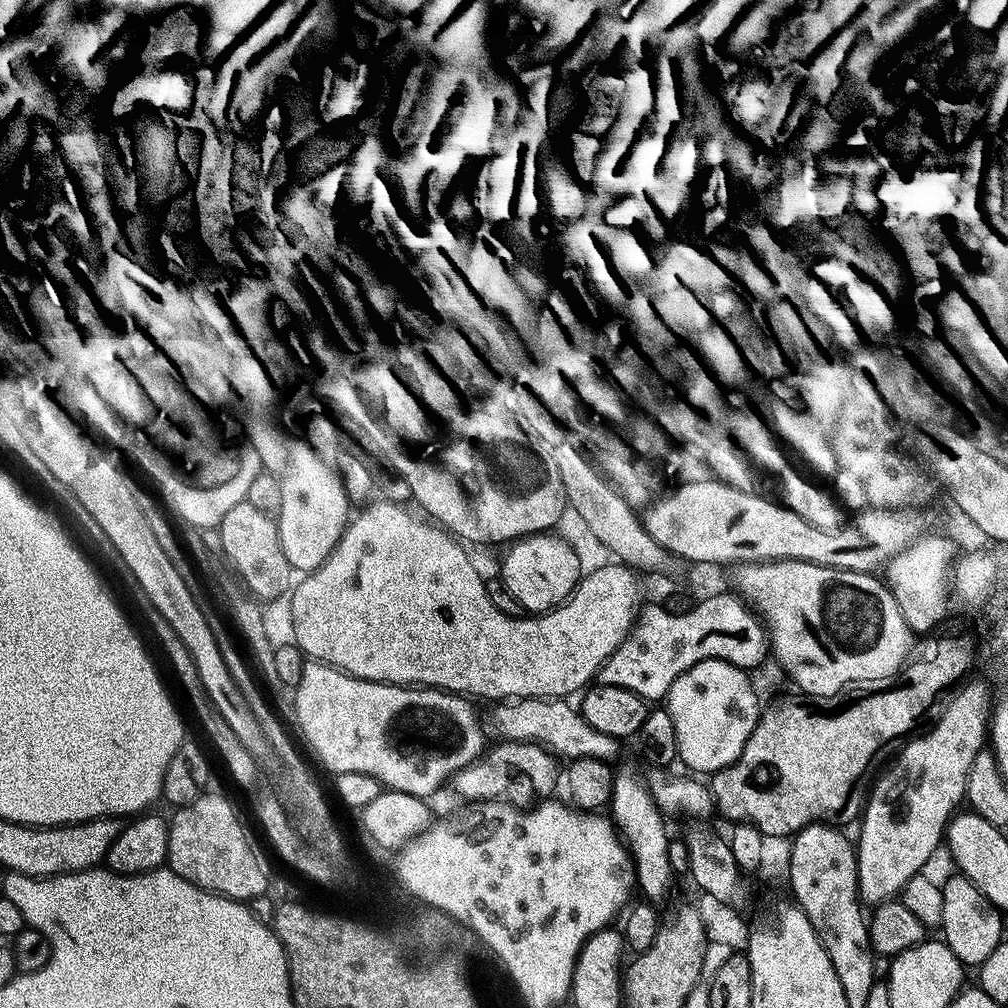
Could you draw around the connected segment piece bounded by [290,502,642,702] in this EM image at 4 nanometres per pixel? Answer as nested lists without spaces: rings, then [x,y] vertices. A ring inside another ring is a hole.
[[[372,502],[363,509],[364,512],[358,516],[353,515],[342,538],[336,543],[336,549],[328,556],[326,562],[315,572],[305,575],[304,580],[291,589],[292,598],[292,632],[295,643],[301,653],[313,661],[330,664],[349,676],[356,676],[360,680],[377,680],[380,684],[403,684],[405,686],[423,686],[425,688],[439,688],[442,692],[455,692],[469,698],[481,696],[484,700],[491,702],[508,702],[513,698],[541,697],[541,698],[568,698],[571,692],[579,693],[587,689],[597,679],[600,667],[608,661],[622,646],[622,642],[632,631],[638,617],[642,612],[640,604],[640,580],[641,577],[633,572],[631,568],[625,568],[616,562],[608,562],[605,568],[596,568],[592,573],[585,575],[580,583],[576,585],[571,596],[558,608],[551,612],[542,612],[533,615],[528,620],[515,620],[507,616],[498,605],[492,601],[484,580],[480,577],[478,569],[472,565],[468,557],[469,549],[451,532],[429,522],[427,519],[419,520],[411,516],[407,507],[393,504],[391,502]]]

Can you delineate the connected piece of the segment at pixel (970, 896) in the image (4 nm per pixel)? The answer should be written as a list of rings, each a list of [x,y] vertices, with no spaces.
[[[953,874],[942,884],[942,918],[939,927],[944,928],[943,943],[960,960],[961,965],[979,966],[998,945],[1002,943],[1000,931],[1004,924],[1000,921],[1001,909],[995,908],[972,882],[959,874]]]

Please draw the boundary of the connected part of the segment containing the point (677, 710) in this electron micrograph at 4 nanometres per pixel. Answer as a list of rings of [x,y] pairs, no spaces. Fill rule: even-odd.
[[[707,660],[698,662],[690,670],[686,670],[670,686],[666,697],[666,709],[673,719],[674,733],[677,734],[677,750],[679,759],[688,768],[693,768],[693,773],[705,772],[711,774],[719,768],[725,768],[734,763],[742,754],[750,734],[754,730],[762,711],[761,697],[752,689],[749,673],[742,668],[735,668],[725,660]]]

